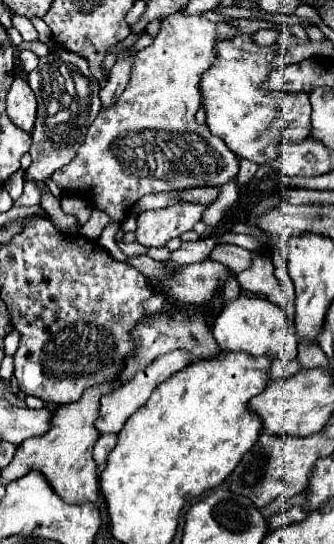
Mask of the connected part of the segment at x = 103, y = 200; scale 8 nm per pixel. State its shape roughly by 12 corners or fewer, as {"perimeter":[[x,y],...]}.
{"perimeter":[[164,20],[52,176],[114,218],[220,188],[238,156],[194,118],[216,22]]}

